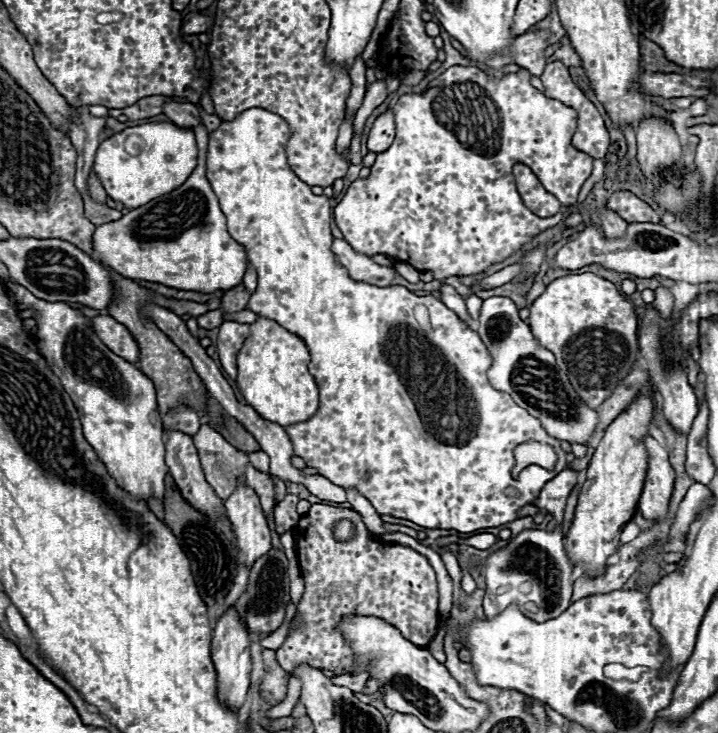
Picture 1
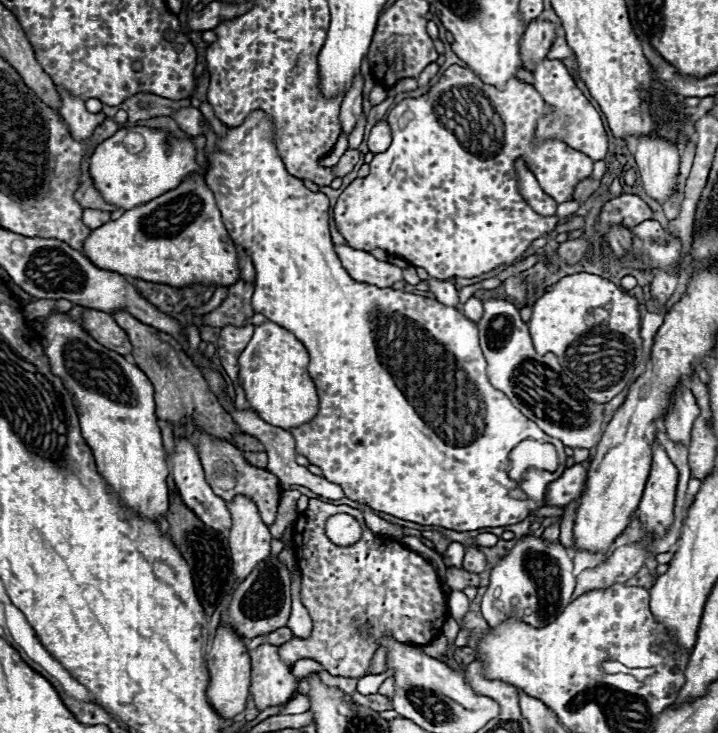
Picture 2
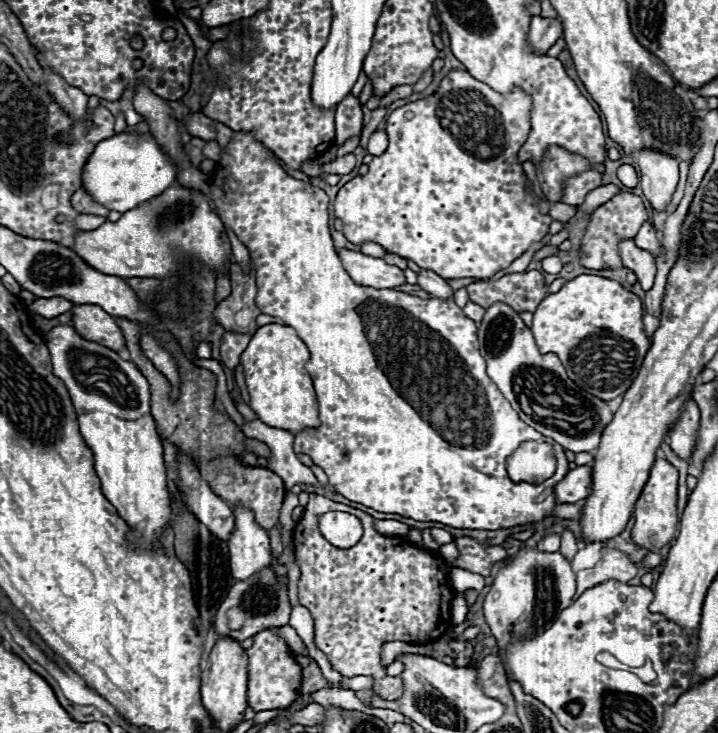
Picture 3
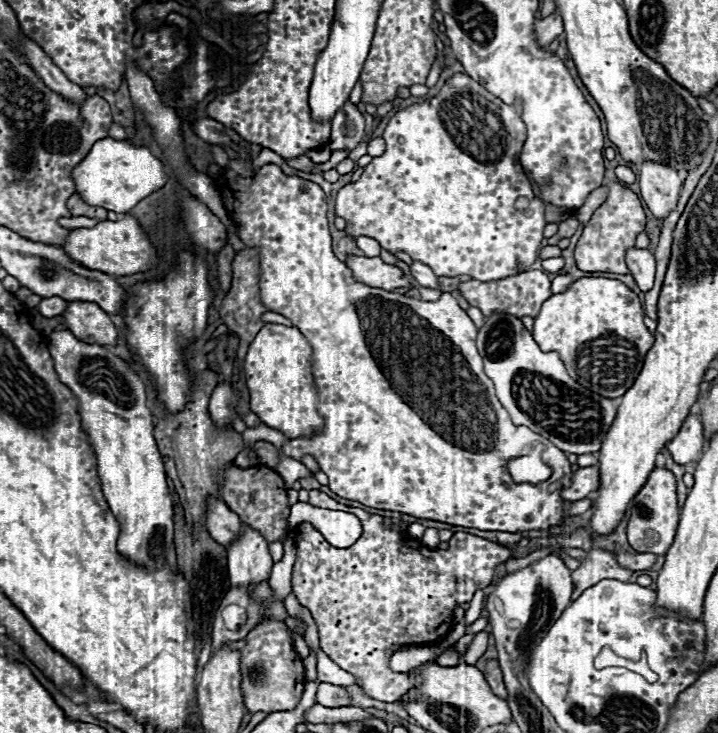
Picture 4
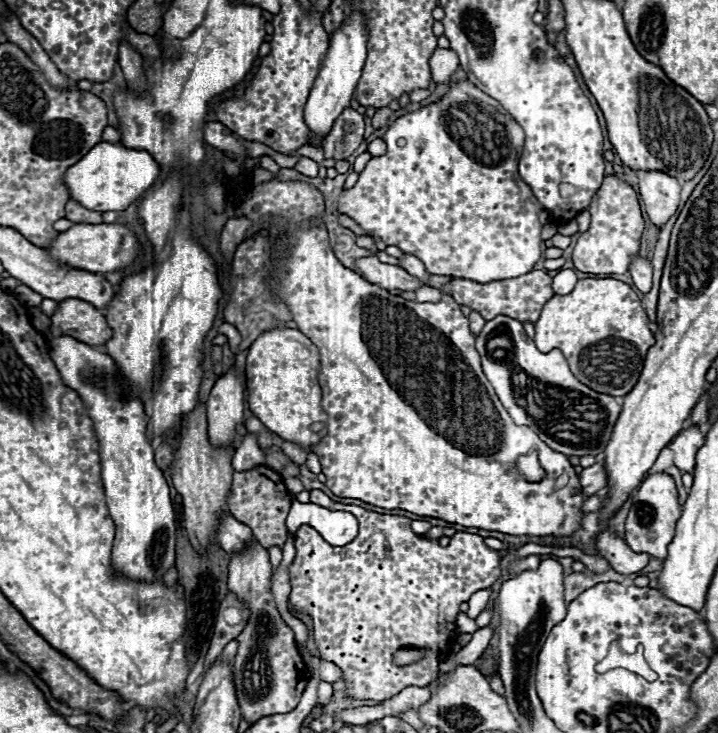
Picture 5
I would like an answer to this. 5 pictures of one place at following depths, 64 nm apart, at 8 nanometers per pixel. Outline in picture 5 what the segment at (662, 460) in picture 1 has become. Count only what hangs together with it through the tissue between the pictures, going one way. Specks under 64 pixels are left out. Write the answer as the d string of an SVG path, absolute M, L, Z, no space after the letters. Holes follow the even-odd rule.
M656 472L650 474L640 490L636 492L632 500L632 508L626 518L626 542L634 552L646 552L654 558L664 560L666 558L666 548L674 538L676 532L676 522L680 518L680 504L678 504L678 492L674 486L674 480L666 472Z

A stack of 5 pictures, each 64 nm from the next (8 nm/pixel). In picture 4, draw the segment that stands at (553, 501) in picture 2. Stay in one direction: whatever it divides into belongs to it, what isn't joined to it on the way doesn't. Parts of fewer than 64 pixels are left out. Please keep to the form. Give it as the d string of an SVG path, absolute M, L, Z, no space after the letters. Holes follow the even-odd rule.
M588 466L588 468L578 468L572 478L570 478L570 486L562 488L560 496L564 500L576 502L586 498L590 492L594 492L598 488L598 466Z

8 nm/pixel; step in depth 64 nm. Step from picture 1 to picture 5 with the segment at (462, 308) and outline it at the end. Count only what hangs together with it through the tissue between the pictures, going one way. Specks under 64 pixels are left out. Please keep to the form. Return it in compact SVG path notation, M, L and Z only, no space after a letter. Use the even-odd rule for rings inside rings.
M406 254L404 258L400 258L400 262L402 262L402 266L404 266L404 270L408 272L408 274L412 274L412 276L416 276L420 282L424 282L424 284L428 284L428 272L426 272L426 268L424 268L424 264L416 258L416 256L410 256L410 254Z

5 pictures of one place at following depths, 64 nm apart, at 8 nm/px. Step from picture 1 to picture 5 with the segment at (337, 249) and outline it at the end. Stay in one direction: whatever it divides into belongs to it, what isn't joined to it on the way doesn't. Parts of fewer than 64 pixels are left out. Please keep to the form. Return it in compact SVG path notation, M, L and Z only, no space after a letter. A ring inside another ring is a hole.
M366 256L366 258L358 258L356 260L356 268L360 270L362 278L368 280L370 284L376 284L380 288L386 290L416 290L420 288L420 280L412 278L404 268L392 266L392 264L384 264L378 260L378 256Z

